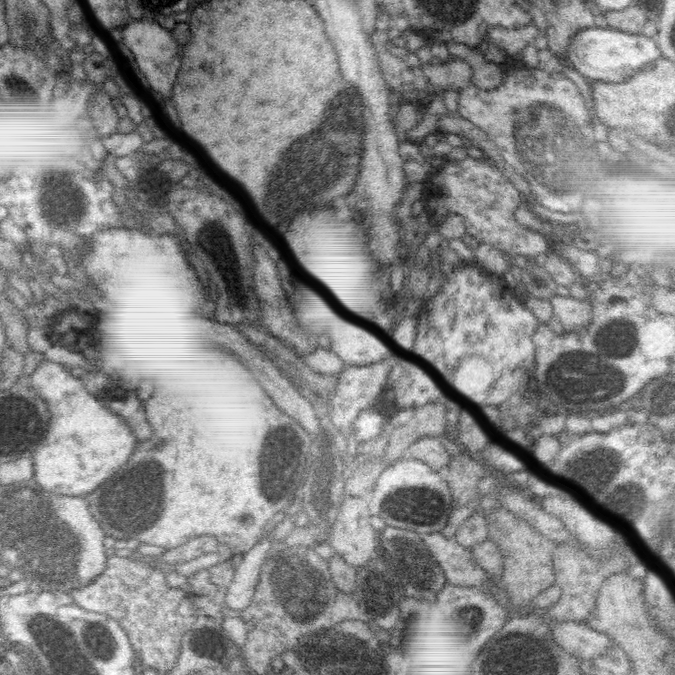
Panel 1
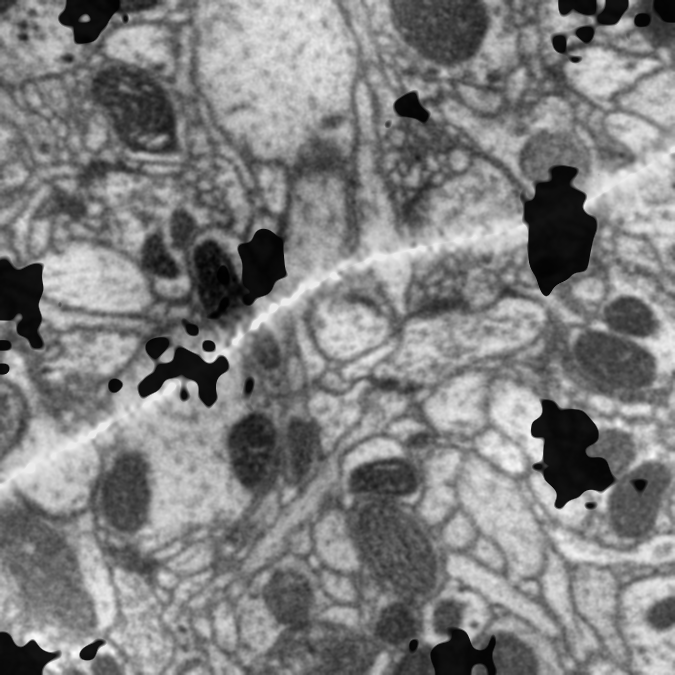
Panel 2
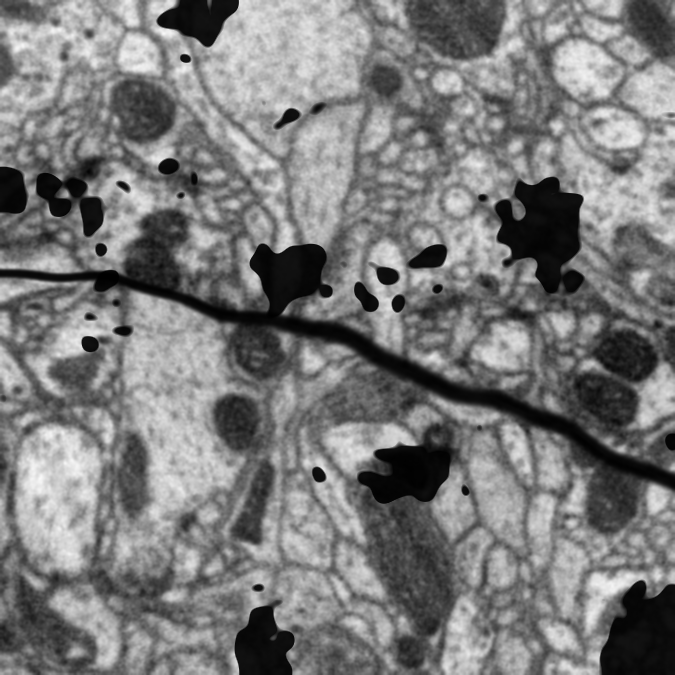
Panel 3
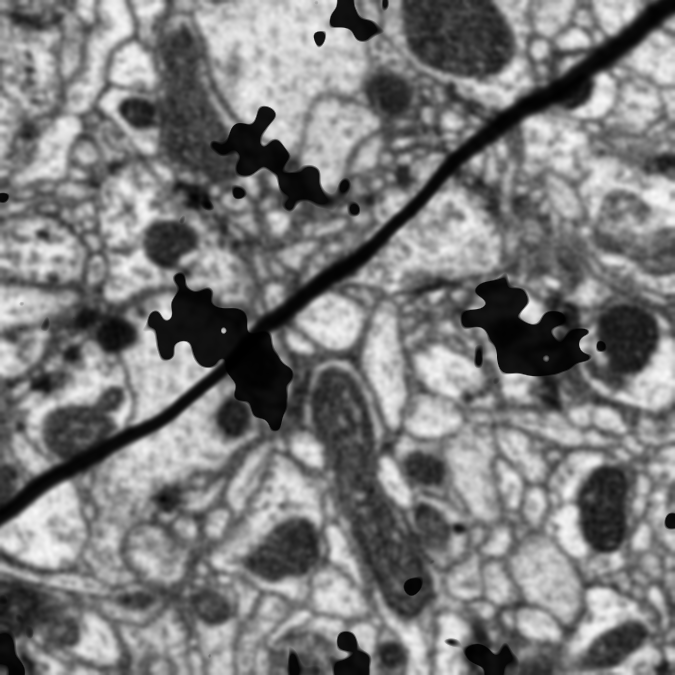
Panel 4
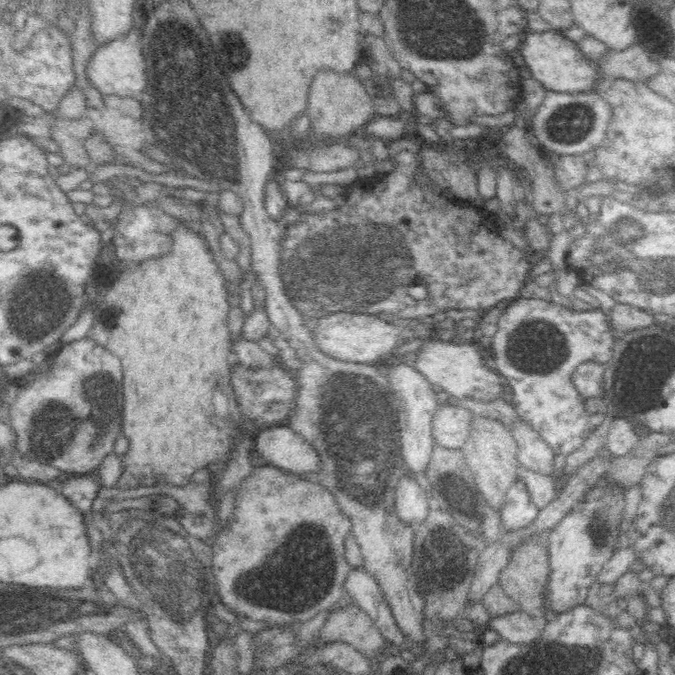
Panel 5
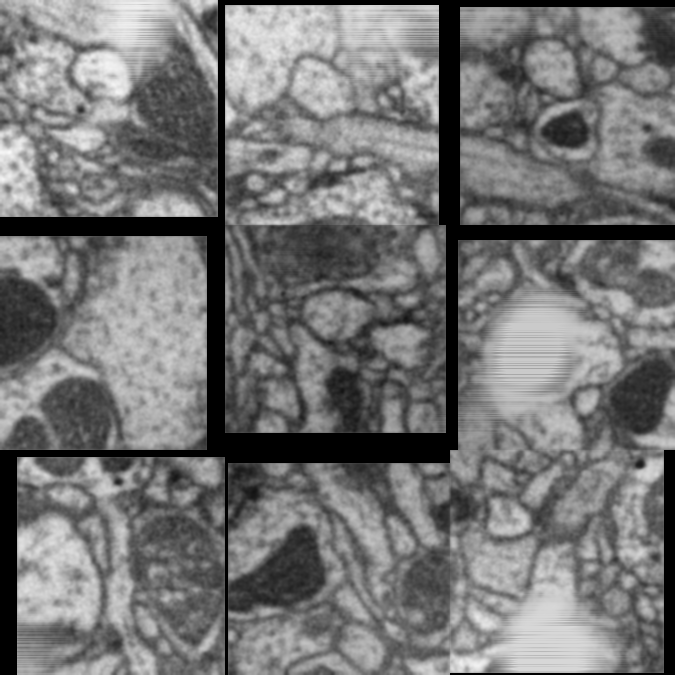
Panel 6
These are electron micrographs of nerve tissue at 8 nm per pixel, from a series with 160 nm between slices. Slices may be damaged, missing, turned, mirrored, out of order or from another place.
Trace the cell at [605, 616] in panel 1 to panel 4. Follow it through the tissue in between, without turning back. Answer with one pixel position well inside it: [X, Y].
[547, 577]

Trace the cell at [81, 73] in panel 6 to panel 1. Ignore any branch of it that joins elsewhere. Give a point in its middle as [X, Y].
[158, 55]

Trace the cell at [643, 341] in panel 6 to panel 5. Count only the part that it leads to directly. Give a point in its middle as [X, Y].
[623, 318]

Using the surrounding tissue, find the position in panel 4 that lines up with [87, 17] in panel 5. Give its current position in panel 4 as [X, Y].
[91, 22]

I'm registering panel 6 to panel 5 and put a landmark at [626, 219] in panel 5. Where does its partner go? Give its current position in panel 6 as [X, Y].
[635, 219]

